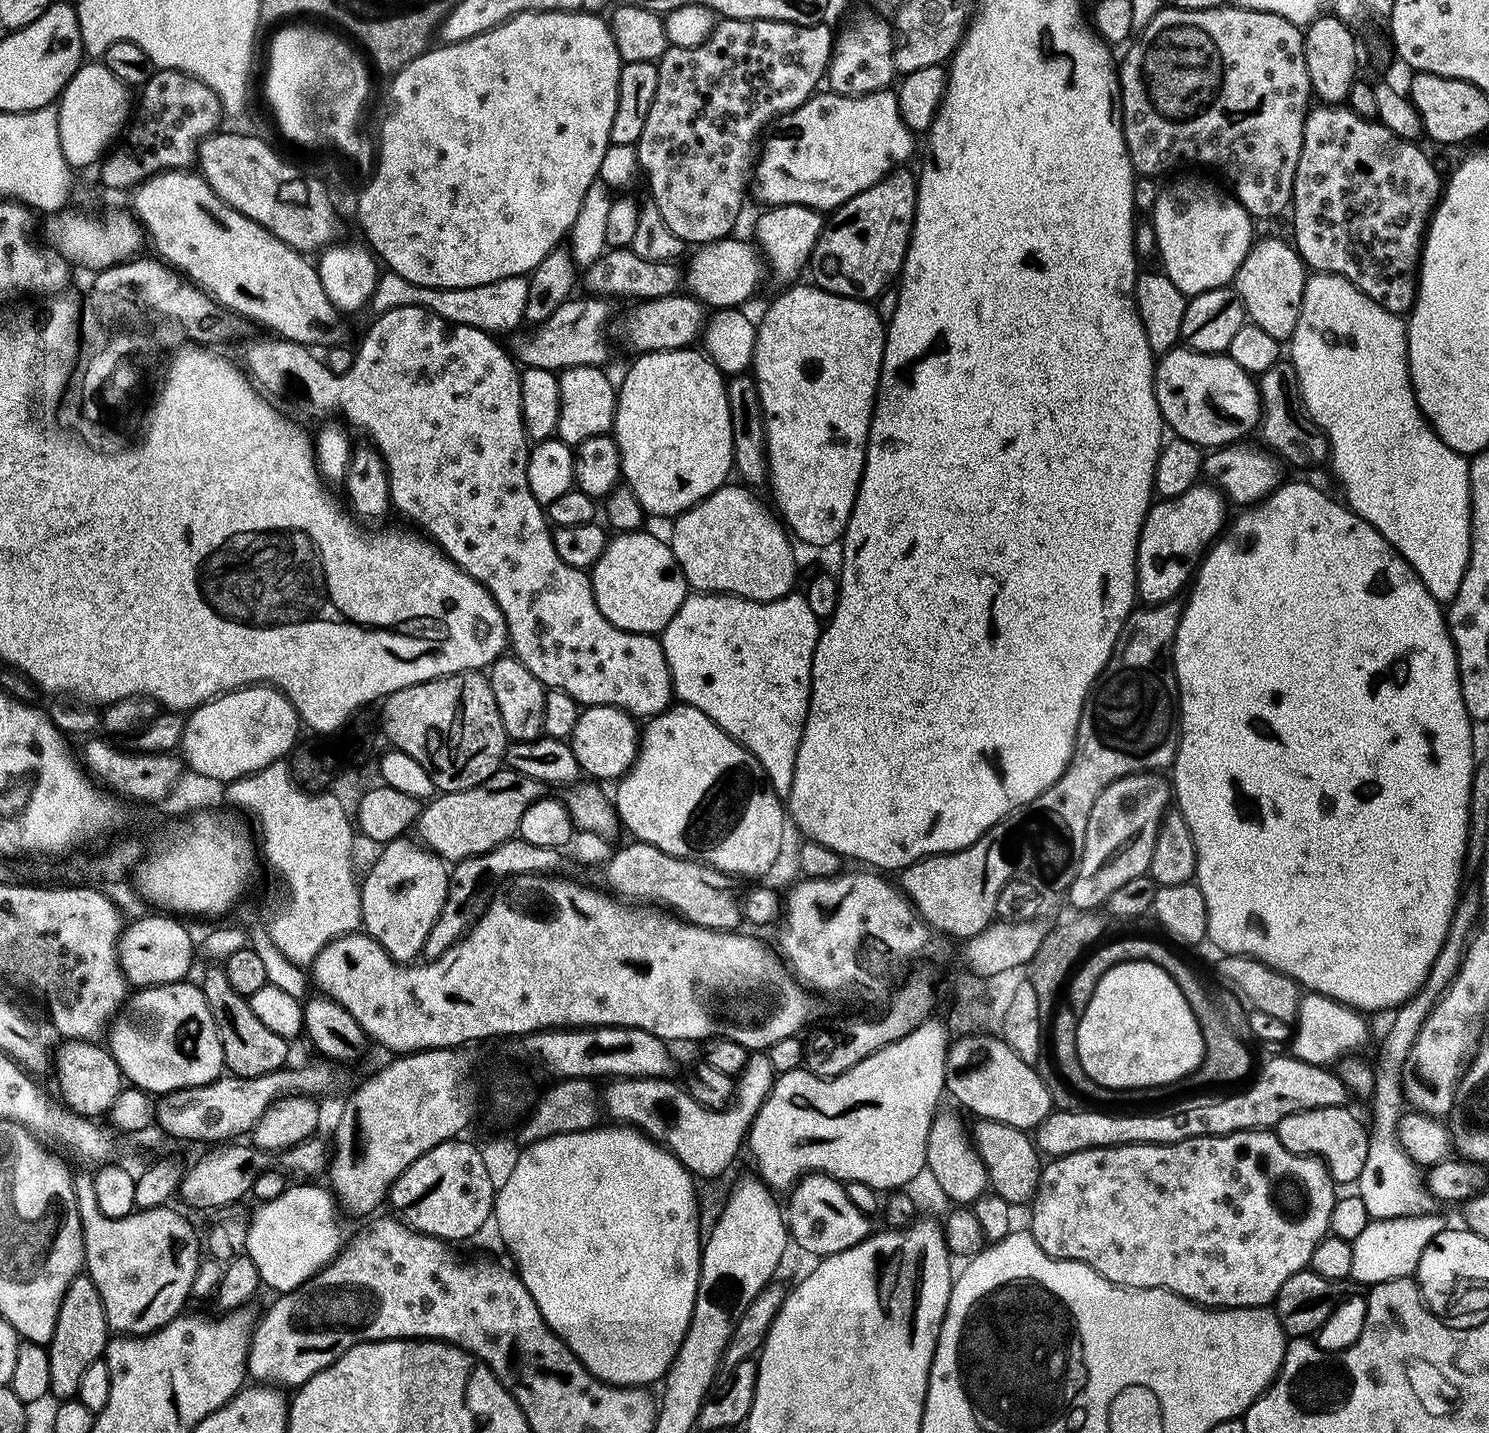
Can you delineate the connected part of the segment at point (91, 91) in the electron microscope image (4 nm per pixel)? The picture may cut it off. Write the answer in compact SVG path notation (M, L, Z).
M85 62L80 65L55 105L58 142L62 142L62 154L69 169L88 168L92 163L93 167L117 143L130 120L128 95L128 85L114 78L103 62Z

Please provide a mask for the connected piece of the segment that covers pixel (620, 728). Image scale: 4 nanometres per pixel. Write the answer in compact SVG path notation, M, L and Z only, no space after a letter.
M594 704L585 707L570 737L574 758L578 762L581 773L596 782L619 781L636 761L638 724L636 728L635 723L637 724L637 721L631 712L623 712L622 709L614 706Z

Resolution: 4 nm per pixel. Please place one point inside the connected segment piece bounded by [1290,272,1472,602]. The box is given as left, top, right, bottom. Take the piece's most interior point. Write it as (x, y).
(1351, 356)

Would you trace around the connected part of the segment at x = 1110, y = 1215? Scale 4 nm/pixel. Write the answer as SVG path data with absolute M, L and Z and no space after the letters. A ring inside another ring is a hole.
M1249 1130L1229 1136L1203 1136L1183 1140L1177 1144L1119 1144L1113 1148L1091 1148L1069 1156L1057 1156L1043 1165L1040 1185L1031 1201L1032 1236L1050 1254L1059 1260L1077 1260L1102 1274L1110 1282L1124 1288L1161 1288L1191 1300L1205 1308L1262 1308L1275 1301L1282 1282L1311 1265L1314 1246L1329 1235L1330 1210L1338 1198L1338 1185L1319 1156L1299 1156L1286 1146L1272 1130Z

